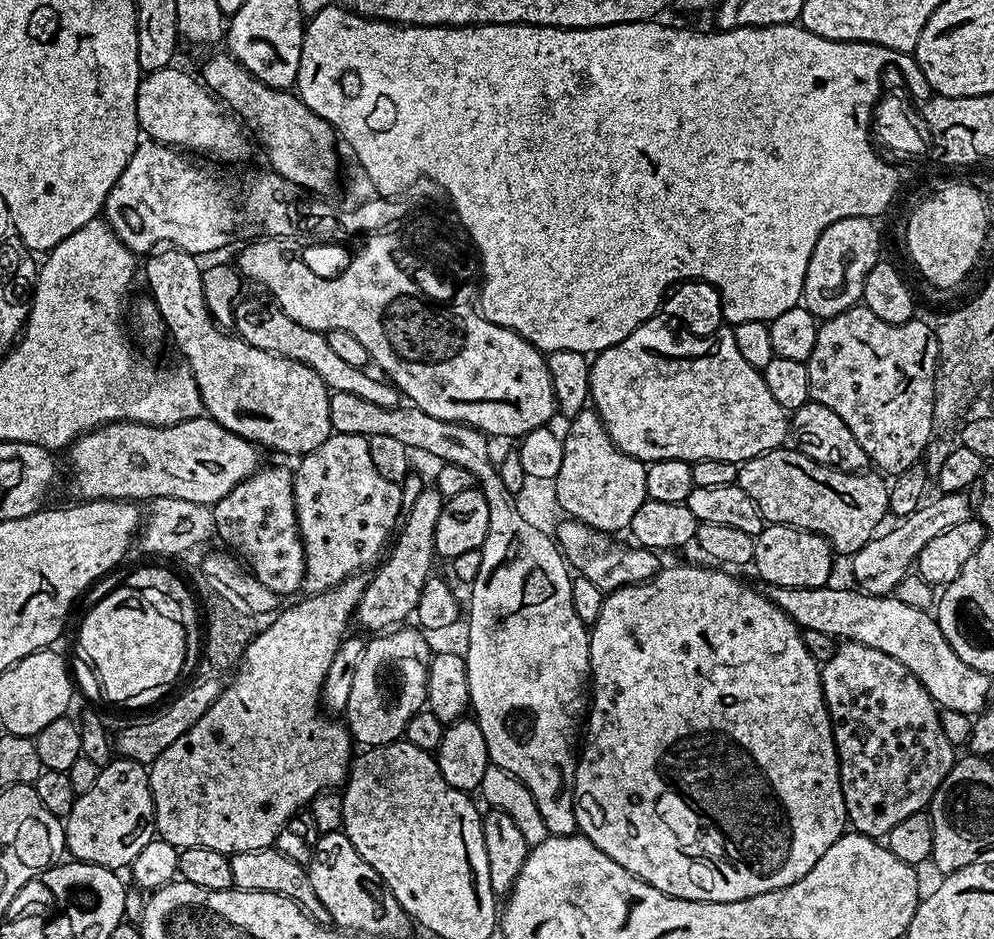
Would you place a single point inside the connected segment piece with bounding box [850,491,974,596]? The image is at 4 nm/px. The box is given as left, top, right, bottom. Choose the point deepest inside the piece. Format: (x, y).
(887, 557)

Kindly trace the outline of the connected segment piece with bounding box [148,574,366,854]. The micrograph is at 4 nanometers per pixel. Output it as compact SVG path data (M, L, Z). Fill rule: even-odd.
M357 574L348 577L338 586L334 586L325 592L305 595L305 600L300 600L297 604L292 604L288 609L277 611L271 617L272 624L268 624L259 629L252 641L246 646L244 657L240 659L234 675L236 680L229 684L225 683L220 689L220 696L212 703L210 710L190 726L190 730L178 742L171 746L166 746L162 754L148 768L148 785L152 791L152 801L154 802L154 814L156 815L156 836L161 840L170 842L177 850L193 848L194 846L206 846L210 850L219 852L234 853L242 850L262 850L263 848L273 847L286 822L295 812L301 811L305 806L311 805L312 799L319 792L335 789L345 783L354 759L354 741L343 723L335 724L335 719L329 718L321 709L320 690L323 680L326 678L327 670L334 661L335 652L343 643L346 633L349 631L348 620L353 619L356 607L360 605L360 599L364 593L366 580L363 575Z

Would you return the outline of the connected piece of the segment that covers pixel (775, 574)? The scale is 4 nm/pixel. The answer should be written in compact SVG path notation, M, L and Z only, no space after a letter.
M768 524L758 533L754 542L752 564L768 586L791 588L823 588L829 583L834 553L832 545L817 532L792 528L788 524Z

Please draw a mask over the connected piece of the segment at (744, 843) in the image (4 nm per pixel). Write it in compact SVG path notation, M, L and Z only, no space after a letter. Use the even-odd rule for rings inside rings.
M676 564L676 565L674 565L674 566L673 566L673 568L668 568L668 566L664 566L664 567L661 567L661 569L660 569L660 571L659 571L659 572L657 572L657 573L656 573L656 575L655 575L655 576L651 576L651 578L649 578L649 579L648 579L648 580L647 580L647 581L646 581L646 582L642 582L642 583L641 583L641 584L631 584L631 585L630 585L630 586L626 586L626 587L625 587L625 588L619 588L619 589L618 589L618 590L614 590L614 591L613 591L613 592L609 592L609 593L607 593L607 595L605 595L605 598L604 598L604 605L603 605L603 606L602 606L602 614L598 614L598 618L597 618L597 619L596 619L596 622L595 622L595 624L593 624L593 625L591 625L591 628L590 628L590 635L589 635L589 637L588 637L588 657L589 657L589 658L590 658L590 707L589 707L589 708L588 708L588 709L587 709L587 712L586 712L586 732L589 732L589 734L590 734L590 735L592 735L592 737L590 737L590 738L589 738L589 740L588 740L588 745L586 745L586 746L585 746L585 748L584 748L584 753L583 753L583 748L582 748L582 751L581 751L581 752L580 752L580 753L579 753L579 756L578 756L578 759L577 759L577 761L576 761L576 794L575 794L575 798L576 798L576 826L577 826L577 829L579 829L579 831L580 831L580 832L581 832L581 833L582 833L582 834L583 834L583 835L584 835L584 836L585 836L585 837L586 837L586 838L587 838L587 839L588 839L588 840L589 840L589 841L590 841L590 842L594 842L594 846L598 846L598 850L602 850L602 854L610 854L610 858L614 858L614 862L618 862L618 866L622 866L622 867L623 867L623 868L625 868L625 869L626 869L626 870L630 870L630 874L634 874L634 875L635 875L635 876L636 876L636 877L637 877L637 878L639 878L639 879L640 879L640 880L644 880L644 881L646 881L646 883L647 883L647 884L649 884L649 885L650 885L650 886L654 886L654 887L655 887L655 888L657 888L657 889L658 889L658 890L662 890L662 891L663 891L663 892L664 892L664 893L665 893L665 894L666 894L666 895L667 895L667 896L677 896L677 897L678 897L678 898L682 898L682 899L683 899L683 900L705 900L705 901L706 901L706 902L738 902L738 901L739 901L739 900L741 900L741 899L742 899L742 898L754 898L754 894L766 894L766 893L767 893L767 892L769 892L769 891L770 891L770 890L778 890L778 889L779 889L779 888L781 888L781 887L782 887L782 886L790 886L790 885L791 885L791 884L793 884L793 882L795 882L795 880L797 880L797 879L798 879L798 878L802 878L802 877L803 877L803 876L805 876L805 874L807 874L807 872L808 872L808 871L810 871L810 870L811 870L811 868L813 868L813 866L815 866L815 864L816 864L816 863L817 863L817 862L818 862L818 858L822 858L822 854L826 854L826 850L830 850L830 846L834 846L834 842L835 842L835 841L836 841L836 840L837 840L837 839L838 839L838 837L840 837L840 836L842 836L842 835L844 835L844 833L845 833L845 831L846 831L846 806L845 806L845 805L844 805L844 799L843 799L843 798L842 798L842 790L841 790L841 789L840 789L840 763L839 763L839 762L838 762L838 758L837 758L837 757L836 757L836 743L835 743L835 742L834 742L834 738L833 738L833 737L832 737L832 720L831 720L831 718L829 718L829 716L828 716L828 707L826 707L826 705L825 705L825 704L824 704L824 692L823 692L823 690L821 690L821 689L820 689L820 668L819 668L819 667L818 667L818 661L817 661L817 659L816 659L816 657L815 657L815 656L812 656L812 655L811 655L811 654L810 654L810 650L808 650L808 649L807 649L807 647L806 647L806 646L805 646L805 644L804 644L804 638L803 638L803 635L802 635L802 632L801 632L801 629L799 629L799 628L797 628L797 626L796 626L796 624L795 624L795 622L794 622L794 621L792 621L792 620L791 620L791 619L790 619L790 617L788 617L788 616L787 616L787 614L786 614L786 613L784 613L784 612L783 612L783 611L782 611L782 610L778 610L778 606L774 606L774 604L773 604L773 603L772 603L772 602L770 602L770 601L769 601L769 600L768 600L768 598L767 598L767 595L765 595L765 593L764 593L764 592L763 592L763 591L761 591L761 592L755 592L755 590L754 590L754 589L752 589L752 588L751 588L751 586L750 586L750 585L748 585L748 584L743 584L743 582L742 582L742 581L740 581L740 580L735 580L735 578L734 578L734 577L732 577L732 576L731 576L731 574L730 574L730 573L728 573L728 572L731 572L731 571L728 571L728 570L721 570L721 569L720 569L720 568L719 568L719 567L716 567L716 566L708 566L708 567L712 567L712 568L699 568L699 566L698 566L698 565L696 565L696 564Z

